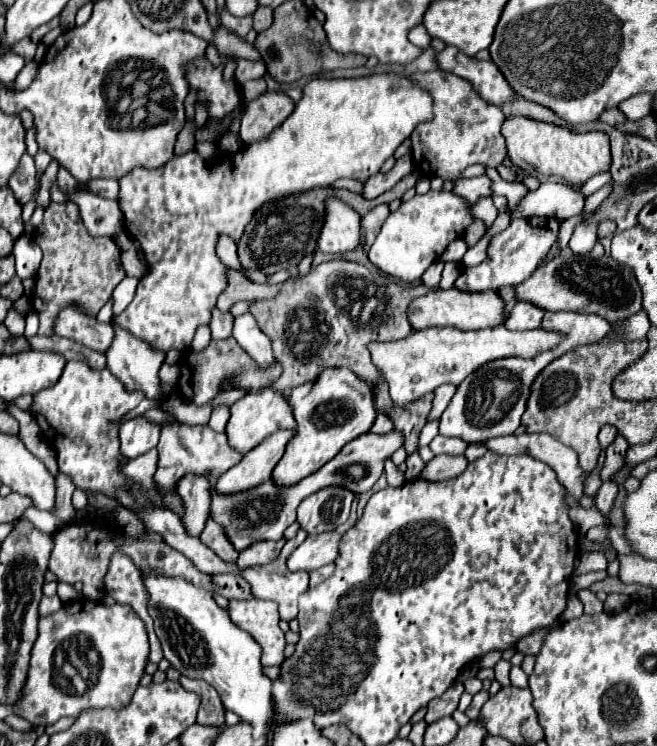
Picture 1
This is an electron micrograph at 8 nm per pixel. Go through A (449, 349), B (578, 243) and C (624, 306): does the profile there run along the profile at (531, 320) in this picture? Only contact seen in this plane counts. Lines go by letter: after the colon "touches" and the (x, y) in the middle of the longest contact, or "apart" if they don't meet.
A: touches (519, 329)
B: apart
C: touches (531, 304)

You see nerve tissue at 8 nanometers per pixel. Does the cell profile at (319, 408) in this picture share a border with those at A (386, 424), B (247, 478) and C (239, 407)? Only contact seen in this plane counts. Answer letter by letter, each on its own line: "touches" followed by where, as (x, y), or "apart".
A: touches (374, 421)
B: touches (282, 454)
C: touches (292, 412)

